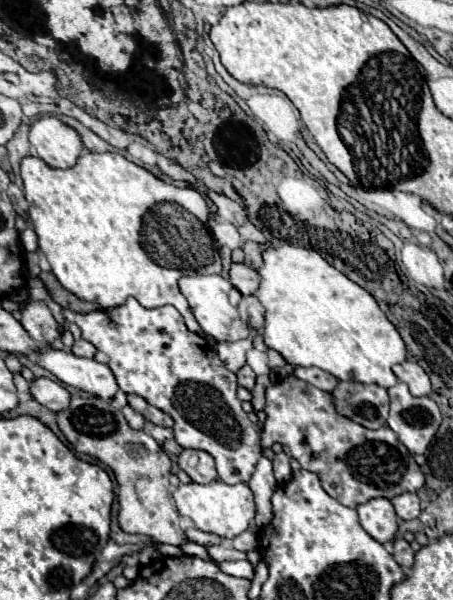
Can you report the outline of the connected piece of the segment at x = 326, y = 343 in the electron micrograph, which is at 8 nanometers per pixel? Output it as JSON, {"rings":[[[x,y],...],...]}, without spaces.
{"rings":[[[282,244],[278,248],[268,248],[262,256],[264,266],[258,270],[260,288],[256,290],[256,298],[266,308],[264,344],[268,348],[280,352],[288,364],[306,368],[316,366],[334,374],[338,380],[356,380],[362,384],[378,384],[382,388],[398,384],[392,366],[406,360],[406,346],[396,326],[386,318],[370,292],[330,266],[316,250]]]}

